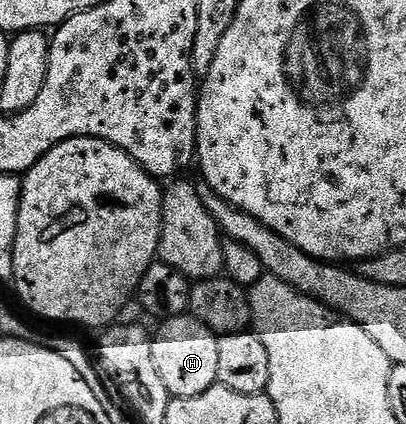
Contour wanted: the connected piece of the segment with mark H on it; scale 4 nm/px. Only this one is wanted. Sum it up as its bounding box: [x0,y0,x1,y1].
[152,316,220,398]

